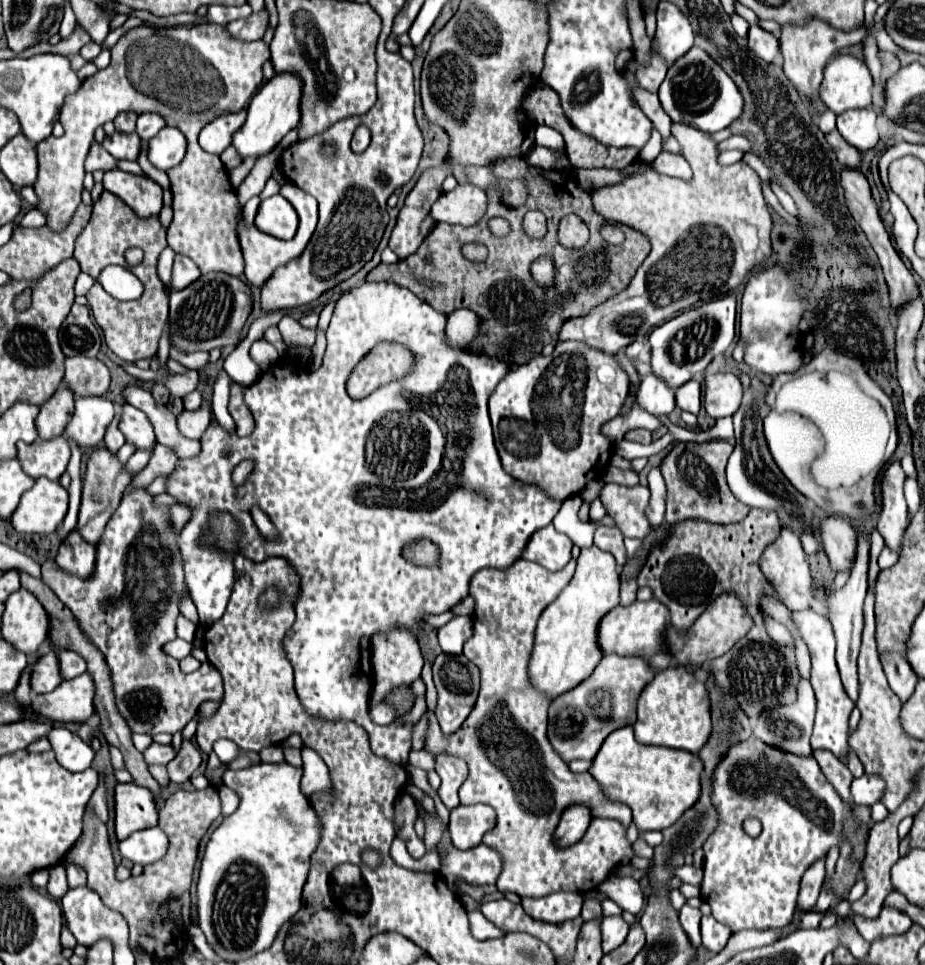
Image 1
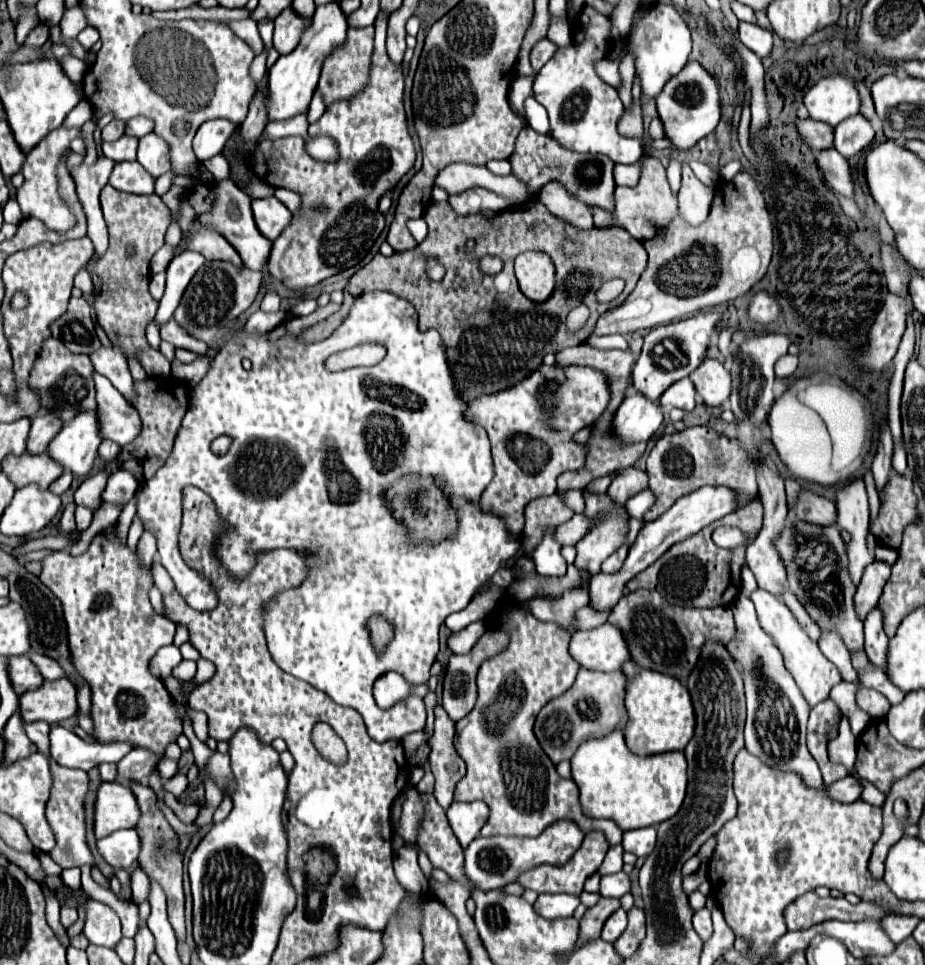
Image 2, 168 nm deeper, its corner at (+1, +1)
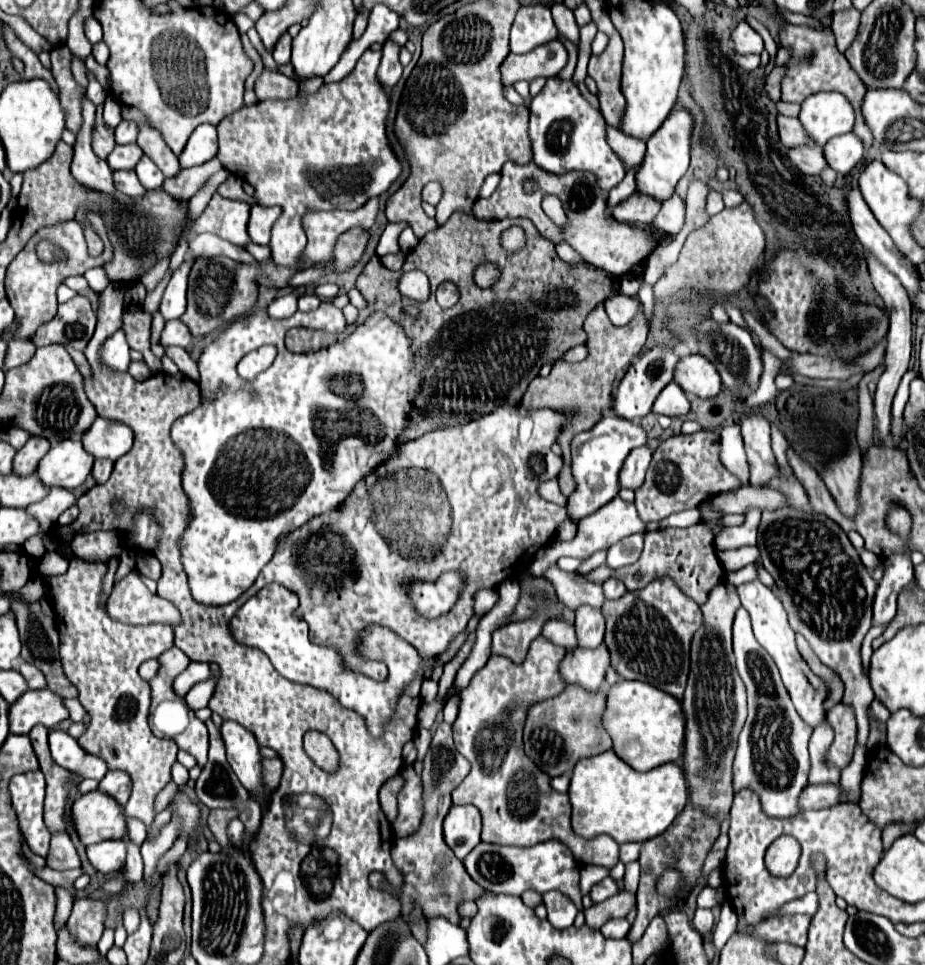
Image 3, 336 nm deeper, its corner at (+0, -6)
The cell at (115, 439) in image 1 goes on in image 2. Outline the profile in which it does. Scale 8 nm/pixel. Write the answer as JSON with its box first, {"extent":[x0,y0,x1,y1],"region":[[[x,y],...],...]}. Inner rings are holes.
{"extent":[98,441,120,463],"region":[[[102,441],[102,443],[100,443],[100,449],[98,449],[98,457],[100,457],[100,459],[104,459],[106,463],[110,463],[110,461],[114,461],[114,459],[116,459],[118,451],[120,451],[120,447],[118,447],[116,443]]]}

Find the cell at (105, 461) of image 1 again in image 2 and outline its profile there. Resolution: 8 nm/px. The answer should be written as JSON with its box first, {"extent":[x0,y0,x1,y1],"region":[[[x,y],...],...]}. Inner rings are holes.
{"extent":[76,507,94,531],"region":[[[76,507],[76,527],[78,527],[78,531],[84,531],[84,529],[90,527],[92,515],[94,513],[88,507]]]}

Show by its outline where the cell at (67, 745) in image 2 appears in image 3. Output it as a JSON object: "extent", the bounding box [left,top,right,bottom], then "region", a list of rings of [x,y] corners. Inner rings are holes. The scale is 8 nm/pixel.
{"extent":[49,730,107,780],"region":[[[63,730],[49,732],[49,748],[53,760],[73,774],[79,774],[83,778],[95,778],[95,780],[101,780],[107,774],[107,762],[103,762],[103,758],[95,754],[83,752],[77,740]]]}

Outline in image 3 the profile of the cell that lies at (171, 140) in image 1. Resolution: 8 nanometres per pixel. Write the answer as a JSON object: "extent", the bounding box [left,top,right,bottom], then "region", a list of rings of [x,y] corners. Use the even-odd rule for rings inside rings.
{"extent":[135,156,163,190],"region":[[[143,156],[137,166],[135,166],[135,172],[141,180],[143,186],[147,186],[147,190],[159,190],[161,184],[163,184],[163,174],[161,170],[157,168],[157,164],[149,158],[149,156]]]}

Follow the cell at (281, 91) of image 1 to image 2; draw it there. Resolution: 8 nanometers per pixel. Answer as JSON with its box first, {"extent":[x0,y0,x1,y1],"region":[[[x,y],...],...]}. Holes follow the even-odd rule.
{"extent":[268,3,348,121],"region":[[[326,3],[320,5],[314,15],[310,25],[306,27],[306,31],[300,37],[300,43],[296,45],[296,49],[288,55],[282,55],[272,67],[270,67],[270,77],[268,77],[268,117],[270,121],[280,121],[280,119],[290,119],[298,113],[306,113],[312,93],[318,85],[318,77],[320,77],[320,69],[324,59],[346,41],[346,31],[348,31],[348,21],[346,21],[346,13],[340,9],[338,3]]]}

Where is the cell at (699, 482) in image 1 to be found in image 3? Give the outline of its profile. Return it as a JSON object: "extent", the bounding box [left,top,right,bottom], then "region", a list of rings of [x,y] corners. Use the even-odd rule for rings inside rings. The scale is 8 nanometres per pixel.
{"extent":[635,430,739,524],"region":[[[699,430],[689,436],[671,436],[657,446],[645,484],[635,490],[635,506],[639,518],[649,524],[659,522],[673,512],[697,508],[705,498],[735,488],[739,488],[739,478],[719,462],[719,434]]]}

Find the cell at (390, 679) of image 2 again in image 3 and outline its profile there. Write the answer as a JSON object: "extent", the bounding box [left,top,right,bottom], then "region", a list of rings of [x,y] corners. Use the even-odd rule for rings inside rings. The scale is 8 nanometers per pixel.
{"extent":[420,679,438,703],"region":[[[425,679],[421,685],[420,696],[423,702],[430,703],[435,700],[438,692],[438,682],[432,679]]]}

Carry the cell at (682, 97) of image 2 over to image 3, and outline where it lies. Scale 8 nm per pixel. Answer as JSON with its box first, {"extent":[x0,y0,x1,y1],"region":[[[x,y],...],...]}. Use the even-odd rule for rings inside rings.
{"extent":[637,106,693,200],"region":[[[679,106],[673,108],[673,112],[667,116],[663,126],[647,140],[647,154],[641,162],[641,168],[637,172],[637,192],[649,194],[657,200],[667,200],[679,178],[687,172],[689,168],[689,158],[691,158],[691,136],[693,136],[693,114]]]}

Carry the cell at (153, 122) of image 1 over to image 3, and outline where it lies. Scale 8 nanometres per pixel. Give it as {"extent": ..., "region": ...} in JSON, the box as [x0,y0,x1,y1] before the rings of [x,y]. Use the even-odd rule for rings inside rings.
{"extent":[115,120,139,144],"region":[[[123,120],[117,128],[115,128],[115,140],[117,144],[131,144],[135,142],[139,136],[139,126],[135,122]]]}

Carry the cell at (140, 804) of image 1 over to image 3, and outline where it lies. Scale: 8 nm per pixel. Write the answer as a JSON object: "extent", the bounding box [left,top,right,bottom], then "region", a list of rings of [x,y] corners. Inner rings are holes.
{"extent":[71,790,127,846],"region":[[[99,790],[75,800],[71,818],[85,846],[99,844],[103,840],[117,840],[127,834],[123,808],[109,794]]]}

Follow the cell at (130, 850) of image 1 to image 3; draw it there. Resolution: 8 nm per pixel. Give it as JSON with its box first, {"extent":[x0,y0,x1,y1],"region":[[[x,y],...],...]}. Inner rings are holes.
{"extent":[87,840,127,874],"region":[[[105,840],[87,846],[89,862],[103,874],[117,874],[127,858],[127,844],[123,840]]]}

